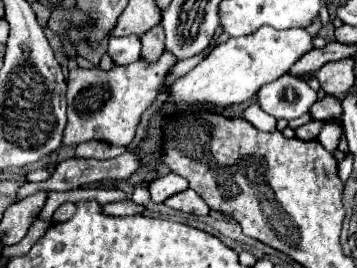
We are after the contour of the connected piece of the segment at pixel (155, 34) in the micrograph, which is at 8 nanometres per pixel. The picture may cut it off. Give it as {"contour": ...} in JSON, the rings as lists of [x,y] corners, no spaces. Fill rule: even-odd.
{"contour":[[[156,26],[148,32],[144,32],[144,36],[140,36],[140,38],[144,44],[142,56],[146,60],[156,60],[156,56],[160,56],[160,52],[164,52],[164,28]]]}

